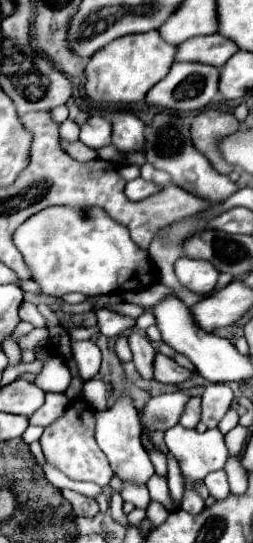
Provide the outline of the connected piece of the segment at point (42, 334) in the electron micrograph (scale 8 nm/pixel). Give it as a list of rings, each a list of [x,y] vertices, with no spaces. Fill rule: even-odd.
[[[33,329],[29,335],[25,335],[25,337],[19,341],[19,347],[21,347],[21,349],[33,349],[41,339],[47,339],[47,331],[45,331],[45,329]]]

